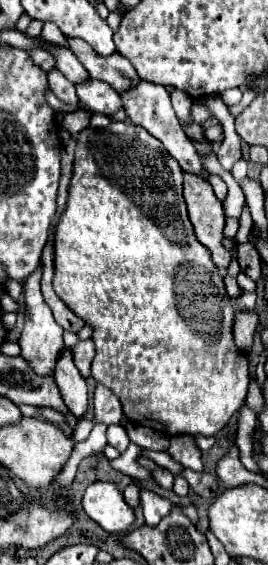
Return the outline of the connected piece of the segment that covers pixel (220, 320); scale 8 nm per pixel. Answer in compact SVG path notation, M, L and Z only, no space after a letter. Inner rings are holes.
M130 121L110 123L106 129L84 129L78 135L76 145L76 159L74 159L74 175L70 183L70 197L66 211L60 217L60 223L54 231L54 289L58 297L74 311L86 325L92 327L92 341L96 345L96 357L92 361L92 377L106 385L116 397L120 397L124 415L138 423L148 425L156 431L168 435L194 435L202 433L206 437L216 435L226 427L230 417L240 411L246 401L248 393L248 359L236 347L232 327L234 327L234 313L232 301L224 289L224 279L216 269L208 249L196 239L192 223L186 213L186 203L182 197L182 169L174 157L164 151L160 141L146 133L146 129L132 125Z

